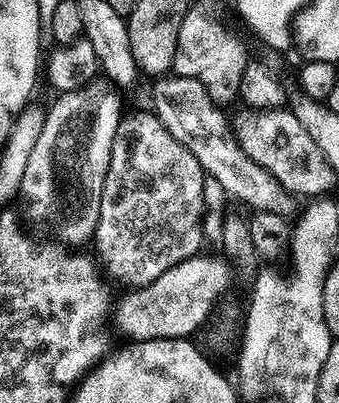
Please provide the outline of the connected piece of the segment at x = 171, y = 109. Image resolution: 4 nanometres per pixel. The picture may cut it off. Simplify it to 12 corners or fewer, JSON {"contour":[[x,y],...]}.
{"contour":[[162,75],[157,119],[230,195],[286,217],[298,200],[237,141],[199,80]]}

